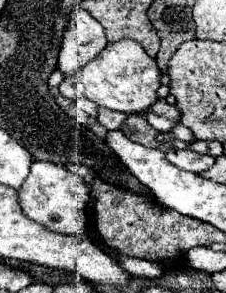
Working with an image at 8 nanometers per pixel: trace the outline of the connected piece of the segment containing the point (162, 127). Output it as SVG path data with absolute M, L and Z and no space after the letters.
M152 111L152 113L146 113L146 119L152 123L152 127L154 129L158 129L158 131L164 131L164 133L168 133L174 125L177 125L179 121L168 121L168 119L164 119L164 117L160 117Z

